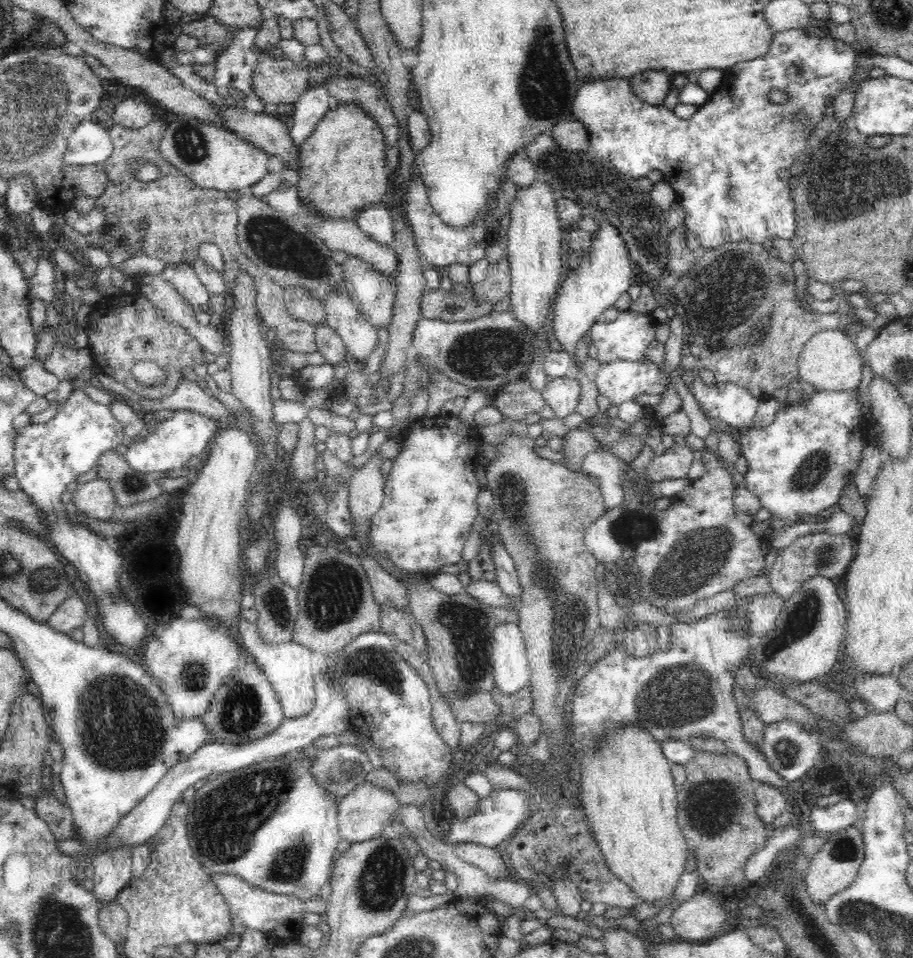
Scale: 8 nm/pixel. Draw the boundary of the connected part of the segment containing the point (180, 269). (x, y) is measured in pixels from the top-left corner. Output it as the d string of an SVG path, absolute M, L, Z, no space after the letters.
M188 263L167 265L161 271L161 277L190 302L198 311L208 310L210 293L197 277L193 265Z

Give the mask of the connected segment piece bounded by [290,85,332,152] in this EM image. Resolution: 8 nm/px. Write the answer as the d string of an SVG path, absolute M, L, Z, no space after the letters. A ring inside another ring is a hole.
M323 85L316 86L316 88L308 86L307 90L300 94L294 102L290 133L299 152L305 140L312 134L317 122L320 122L320 119L324 118L324 114L332 108L330 102L330 93Z

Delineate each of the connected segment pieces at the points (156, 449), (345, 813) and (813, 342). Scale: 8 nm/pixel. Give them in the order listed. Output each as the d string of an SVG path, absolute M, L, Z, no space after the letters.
M178 410L172 418L164 419L158 423L158 432L150 432L139 443L134 443L125 453L128 466L140 472L166 472L178 470L185 466L192 458L206 450L206 446L213 442L216 434L224 423L218 422L218 417L206 415L200 411Z
M361 782L339 801L337 819L340 836L351 844L376 838L391 824L395 815L400 814L401 807L398 797L392 792L386 792L370 782Z
M838 328L820 330L813 334L812 338L805 342L797 360L798 377L802 382L812 384L814 390L852 390L860 384L862 366L856 343L852 342L845 331Z

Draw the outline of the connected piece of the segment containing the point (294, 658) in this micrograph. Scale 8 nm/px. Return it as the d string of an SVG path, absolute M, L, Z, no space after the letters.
M244 618L240 620L237 641L246 648L250 660L265 672L266 680L272 685L280 703L284 718L292 719L304 716L315 706L315 677L312 674L312 652L296 642L265 642L258 635L258 627Z

